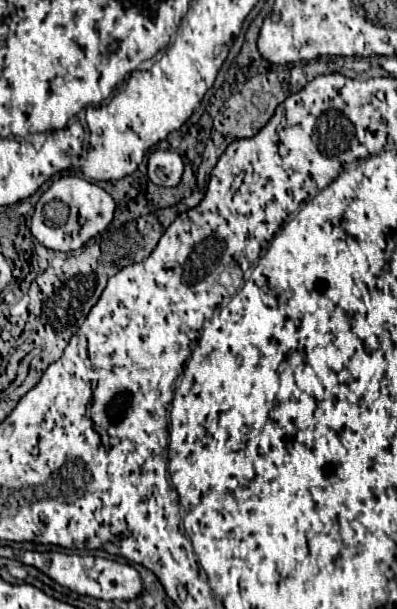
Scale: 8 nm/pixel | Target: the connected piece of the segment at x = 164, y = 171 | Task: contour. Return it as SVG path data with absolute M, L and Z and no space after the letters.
M152 152L148 160L148 178L158 186L176 186L182 178L184 164L176 152Z

